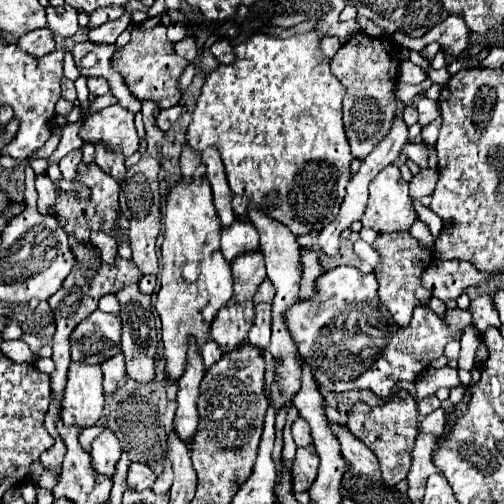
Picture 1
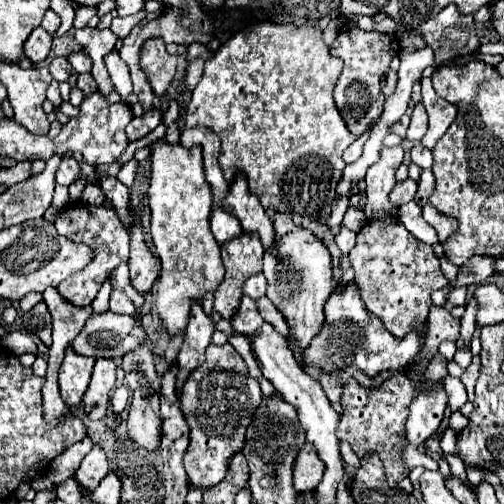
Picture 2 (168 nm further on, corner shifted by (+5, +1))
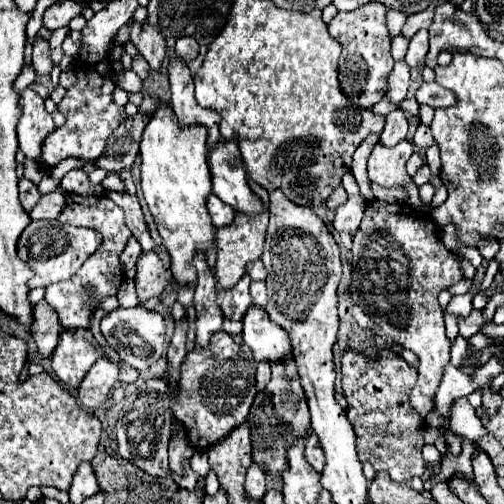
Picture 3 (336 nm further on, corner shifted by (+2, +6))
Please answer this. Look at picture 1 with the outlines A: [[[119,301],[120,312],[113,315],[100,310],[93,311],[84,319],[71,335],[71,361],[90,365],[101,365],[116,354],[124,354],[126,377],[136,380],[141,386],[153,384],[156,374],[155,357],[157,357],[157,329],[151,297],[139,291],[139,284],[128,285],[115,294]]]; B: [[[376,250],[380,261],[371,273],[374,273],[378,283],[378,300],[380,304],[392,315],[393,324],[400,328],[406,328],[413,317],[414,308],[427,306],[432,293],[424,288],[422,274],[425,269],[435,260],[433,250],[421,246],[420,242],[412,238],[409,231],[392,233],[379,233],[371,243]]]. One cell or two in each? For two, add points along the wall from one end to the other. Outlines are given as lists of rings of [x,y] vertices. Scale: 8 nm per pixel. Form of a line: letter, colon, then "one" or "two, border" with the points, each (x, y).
A: two, border (119, 314), (122, 327), (120, 335), (121, 353)
B: one

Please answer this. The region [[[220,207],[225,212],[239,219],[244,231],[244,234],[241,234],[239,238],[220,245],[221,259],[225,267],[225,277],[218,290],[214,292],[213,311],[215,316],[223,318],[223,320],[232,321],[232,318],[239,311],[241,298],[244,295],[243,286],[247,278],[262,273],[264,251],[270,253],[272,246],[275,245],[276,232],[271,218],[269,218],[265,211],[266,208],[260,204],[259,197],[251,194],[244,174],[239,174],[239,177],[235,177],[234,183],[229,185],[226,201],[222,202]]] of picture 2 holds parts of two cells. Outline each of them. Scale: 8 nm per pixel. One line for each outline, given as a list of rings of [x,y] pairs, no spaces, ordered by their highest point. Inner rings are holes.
[[[239,174],[234,183],[229,185],[226,201],[220,207],[239,219],[243,231],[259,235],[263,250],[270,253],[275,245],[275,228],[265,211],[266,208],[260,204],[259,197],[251,194],[244,174]]]
[[[244,231],[244,234],[241,234],[239,238],[220,245],[220,254],[225,267],[225,277],[218,290],[214,292],[213,311],[215,316],[223,318],[223,320],[232,321],[232,318],[239,311],[241,298],[244,295],[243,286],[247,278],[262,273],[264,250],[259,235]]]

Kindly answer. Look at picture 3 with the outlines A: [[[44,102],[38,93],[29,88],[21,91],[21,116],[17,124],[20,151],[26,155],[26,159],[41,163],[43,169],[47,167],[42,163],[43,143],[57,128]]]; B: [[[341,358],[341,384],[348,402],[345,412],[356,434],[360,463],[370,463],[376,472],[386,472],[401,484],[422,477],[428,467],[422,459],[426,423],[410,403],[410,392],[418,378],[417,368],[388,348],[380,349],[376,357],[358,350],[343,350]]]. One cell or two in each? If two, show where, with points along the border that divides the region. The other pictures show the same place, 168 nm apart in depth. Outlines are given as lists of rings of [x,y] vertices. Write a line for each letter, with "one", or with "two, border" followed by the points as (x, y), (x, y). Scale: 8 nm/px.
A: one
B: one

